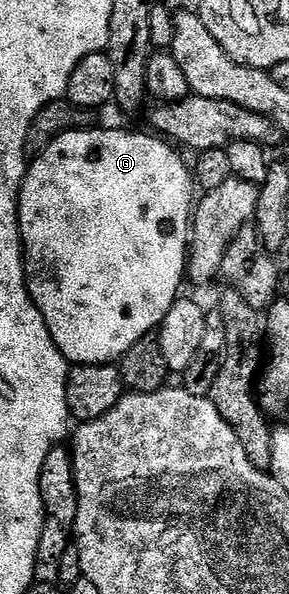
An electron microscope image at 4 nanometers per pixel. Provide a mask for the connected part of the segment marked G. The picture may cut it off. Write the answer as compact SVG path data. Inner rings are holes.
M68 129L58 135L41 153L28 162L25 181L17 197L17 221L21 225L21 244L25 251L25 275L29 293L39 307L49 328L51 339L59 347L65 360L73 365L108 365L120 362L121 357L139 339L150 336L160 326L161 320L171 311L182 292L181 280L187 277L187 254L191 244L191 218L195 208L195 177L191 165L184 161L178 150L168 140L152 132L129 133L124 129Z

